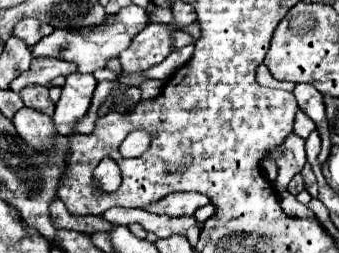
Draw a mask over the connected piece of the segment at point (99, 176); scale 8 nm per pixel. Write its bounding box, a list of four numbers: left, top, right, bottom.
[93,159,121,191]

